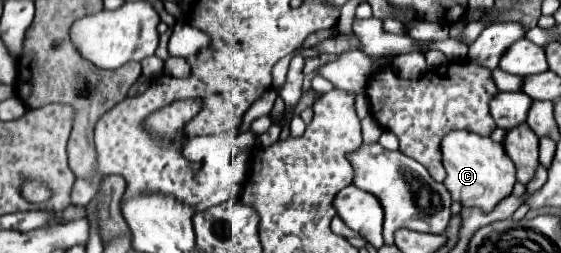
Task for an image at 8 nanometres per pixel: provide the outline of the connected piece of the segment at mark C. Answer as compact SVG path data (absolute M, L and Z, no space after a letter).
M450 132L442 142L442 162L446 168L444 186L450 190L452 200L460 202L464 208L480 208L482 212L492 212L498 202L512 194L516 184L516 168L504 146L492 138L484 138L472 132Z

